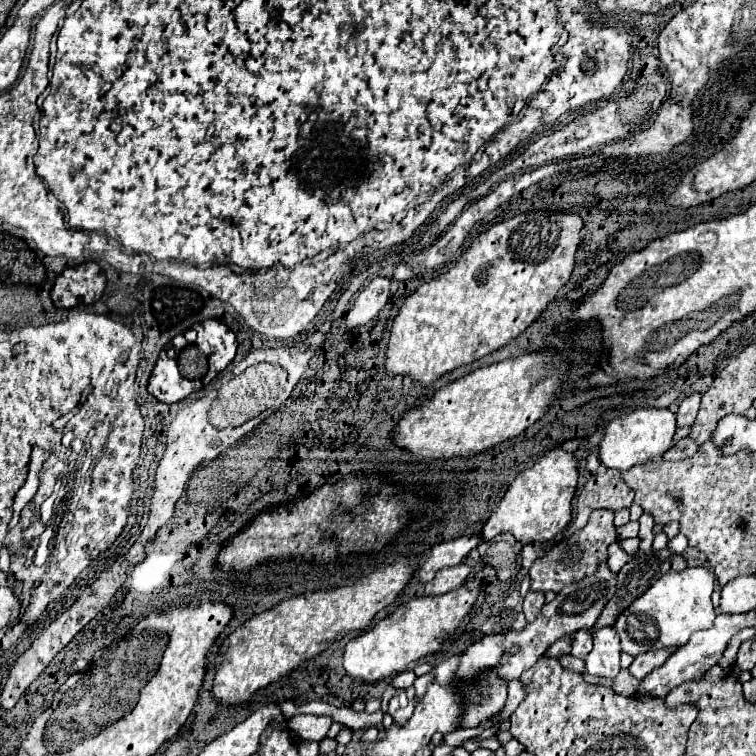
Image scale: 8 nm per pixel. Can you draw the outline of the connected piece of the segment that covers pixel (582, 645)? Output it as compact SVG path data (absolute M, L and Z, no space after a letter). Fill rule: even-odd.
M579 630L573 634L571 640L571 654L577 658L585 658L585 654L589 654L591 650L591 636L587 630Z

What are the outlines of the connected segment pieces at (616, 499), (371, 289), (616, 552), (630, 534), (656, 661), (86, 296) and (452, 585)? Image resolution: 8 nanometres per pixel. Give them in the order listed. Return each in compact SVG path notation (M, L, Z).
M599 468L583 486L581 496L577 498L577 512L569 528L561 534L561 538L569 538L577 530L587 524L587 518L597 508L619 510L629 508L633 504L633 490L621 480L619 470Z
M373 278L355 298L353 306L345 314L345 330L351 332L357 326L369 324L389 302L389 278Z
M613 542L611 546L609 546L609 560L607 560L607 564L609 564L609 568L613 570L613 572L619 572L629 560L633 560L633 558L637 558L641 552L637 550L635 554L627 554L621 546L619 546L619 542Z
M627 522L623 526L617 528L617 540L625 540L625 538L635 538L639 534L639 522Z
M673 648L673 650L649 650L649 652L645 652L645 654L639 654L639 656L635 656L633 664L629 666L629 672L631 672L637 680L643 680L653 668L663 666L665 660L667 660L675 650L677 650L677 648Z
M83 262L63 270L51 288L51 300L57 308L75 308L93 304L101 298L105 276L95 262Z
M457 564L457 566L451 566L451 568L439 570L437 576L431 582L425 584L423 594L425 596L439 596L439 594L451 592L451 590L459 588L467 580L469 572L471 572L469 564Z

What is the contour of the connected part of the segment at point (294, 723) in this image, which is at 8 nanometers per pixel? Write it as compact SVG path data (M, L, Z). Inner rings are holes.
M295 714L289 720L289 728L301 738L301 740L323 740L327 730L331 728L333 718L331 716L309 716L309 714Z

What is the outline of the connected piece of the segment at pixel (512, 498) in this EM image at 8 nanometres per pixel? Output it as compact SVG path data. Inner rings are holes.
M563 448L537 458L537 462L519 472L507 488L507 498L499 502L499 512L493 512L481 534L483 541L493 539L499 532L511 532L519 542L550 542L571 522L571 500L577 488L577 460Z

